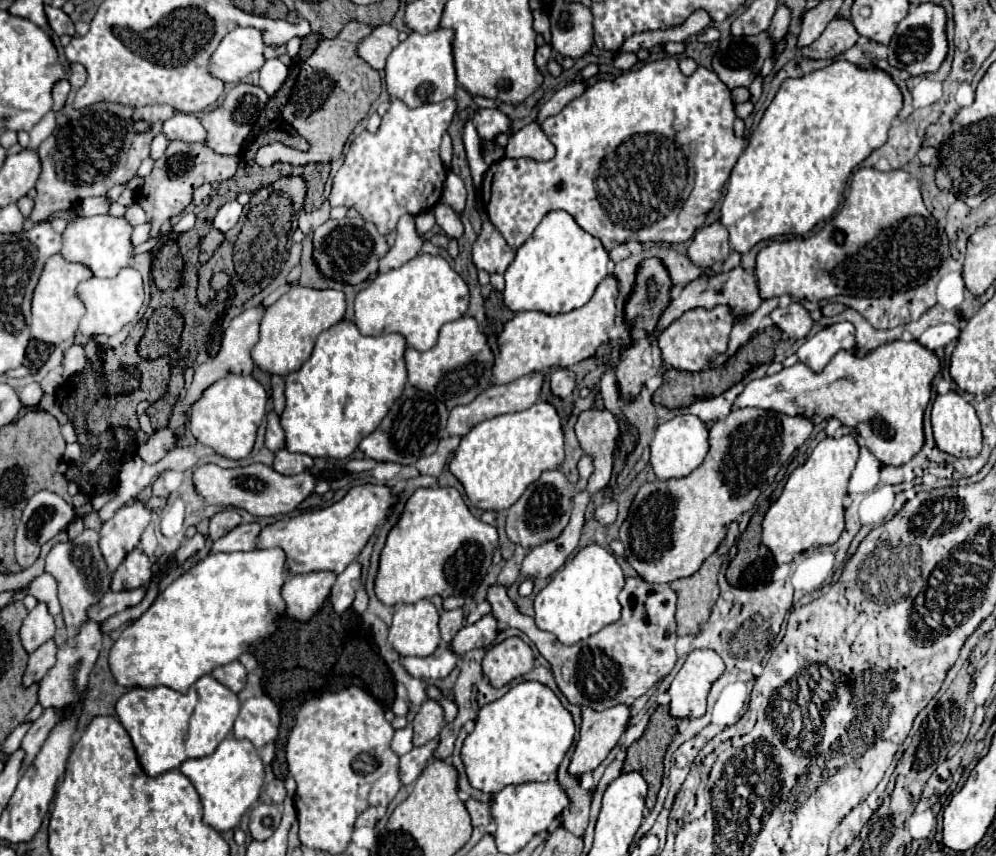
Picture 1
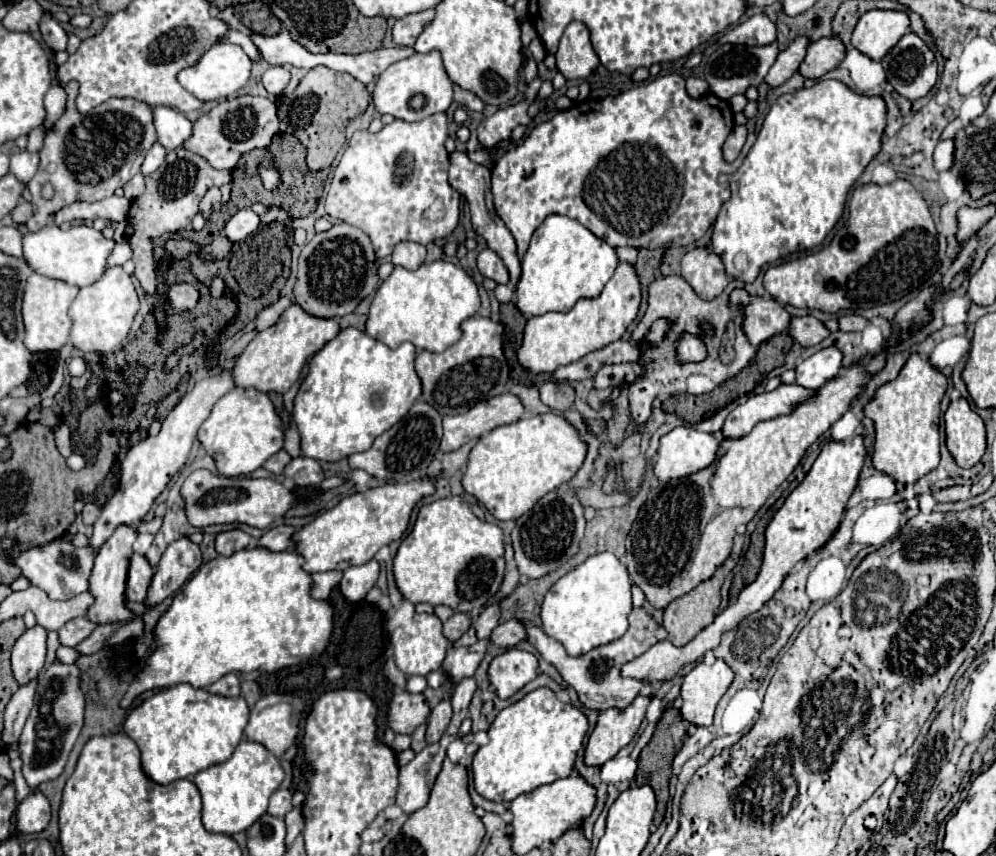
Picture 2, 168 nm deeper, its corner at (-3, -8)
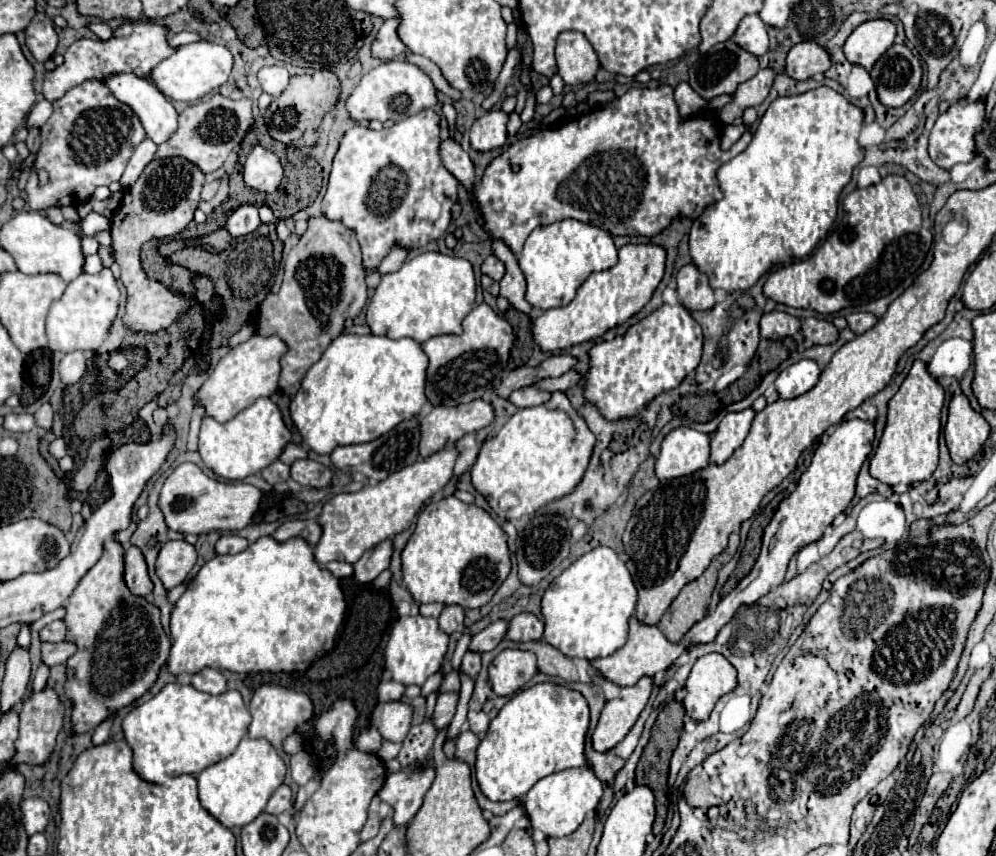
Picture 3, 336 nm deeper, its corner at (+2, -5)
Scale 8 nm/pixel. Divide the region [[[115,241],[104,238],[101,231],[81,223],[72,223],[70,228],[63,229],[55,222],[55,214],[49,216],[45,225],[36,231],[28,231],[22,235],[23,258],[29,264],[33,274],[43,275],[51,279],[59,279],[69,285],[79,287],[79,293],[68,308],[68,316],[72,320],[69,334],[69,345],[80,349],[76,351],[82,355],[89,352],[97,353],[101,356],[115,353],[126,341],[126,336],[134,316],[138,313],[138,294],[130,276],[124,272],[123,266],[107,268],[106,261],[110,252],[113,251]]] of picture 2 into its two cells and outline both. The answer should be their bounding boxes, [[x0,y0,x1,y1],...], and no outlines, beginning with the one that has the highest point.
[[22,214,115,287],[68,266,139,356]]

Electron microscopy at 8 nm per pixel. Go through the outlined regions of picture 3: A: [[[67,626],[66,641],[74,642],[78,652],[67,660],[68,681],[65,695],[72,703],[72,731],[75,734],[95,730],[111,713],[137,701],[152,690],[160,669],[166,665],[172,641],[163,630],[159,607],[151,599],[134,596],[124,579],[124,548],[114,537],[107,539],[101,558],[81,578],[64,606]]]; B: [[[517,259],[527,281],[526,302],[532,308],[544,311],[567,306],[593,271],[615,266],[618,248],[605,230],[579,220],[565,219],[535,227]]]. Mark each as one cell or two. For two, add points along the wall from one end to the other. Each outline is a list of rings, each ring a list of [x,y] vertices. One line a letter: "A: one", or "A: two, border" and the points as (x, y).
A: one
B: one

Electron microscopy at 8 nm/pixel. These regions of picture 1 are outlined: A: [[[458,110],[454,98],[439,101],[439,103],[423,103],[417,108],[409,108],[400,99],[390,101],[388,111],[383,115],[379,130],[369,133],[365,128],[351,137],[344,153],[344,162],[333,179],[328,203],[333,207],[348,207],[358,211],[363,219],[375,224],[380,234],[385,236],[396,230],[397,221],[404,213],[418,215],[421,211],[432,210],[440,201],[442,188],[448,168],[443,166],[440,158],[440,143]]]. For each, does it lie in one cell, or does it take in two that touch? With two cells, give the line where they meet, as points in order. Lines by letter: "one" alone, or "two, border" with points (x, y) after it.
A: one

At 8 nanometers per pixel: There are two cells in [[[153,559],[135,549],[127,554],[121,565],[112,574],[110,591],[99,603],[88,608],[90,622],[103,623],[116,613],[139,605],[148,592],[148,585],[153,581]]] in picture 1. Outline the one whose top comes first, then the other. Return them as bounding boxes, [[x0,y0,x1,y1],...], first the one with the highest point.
[[110,549,154,592],[87,585,148,623]]

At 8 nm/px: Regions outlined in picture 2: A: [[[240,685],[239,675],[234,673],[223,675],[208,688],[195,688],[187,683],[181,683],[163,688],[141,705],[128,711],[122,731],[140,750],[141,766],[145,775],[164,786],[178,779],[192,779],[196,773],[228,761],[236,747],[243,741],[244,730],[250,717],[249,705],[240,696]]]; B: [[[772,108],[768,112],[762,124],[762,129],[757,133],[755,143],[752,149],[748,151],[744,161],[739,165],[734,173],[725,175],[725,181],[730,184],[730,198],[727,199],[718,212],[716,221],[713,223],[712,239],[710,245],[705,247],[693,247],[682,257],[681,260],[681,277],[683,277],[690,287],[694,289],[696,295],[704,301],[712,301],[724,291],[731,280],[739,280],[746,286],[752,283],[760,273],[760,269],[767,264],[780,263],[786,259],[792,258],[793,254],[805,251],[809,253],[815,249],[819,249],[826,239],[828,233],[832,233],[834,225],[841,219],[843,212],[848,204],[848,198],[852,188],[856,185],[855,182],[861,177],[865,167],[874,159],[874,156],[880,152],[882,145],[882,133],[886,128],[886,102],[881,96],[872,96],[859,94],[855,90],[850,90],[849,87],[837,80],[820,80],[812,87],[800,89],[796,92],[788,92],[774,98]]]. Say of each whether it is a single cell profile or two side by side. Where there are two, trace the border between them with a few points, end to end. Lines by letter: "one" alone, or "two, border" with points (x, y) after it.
A: two, border (207, 688), (213, 694), (239, 696)
B: two, border (709, 246), (721, 260), (725, 273), (731, 279)

